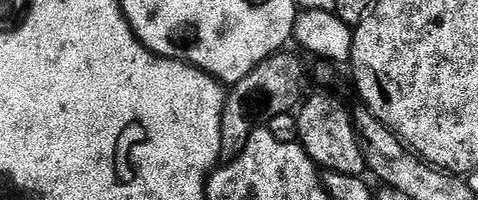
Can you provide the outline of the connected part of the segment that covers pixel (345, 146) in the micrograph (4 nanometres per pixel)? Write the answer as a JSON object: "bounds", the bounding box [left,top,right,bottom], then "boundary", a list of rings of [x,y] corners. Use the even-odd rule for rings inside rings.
{"bounds":[298,92,366,176],"boundary":[[[316,92],[312,97],[305,99],[298,108],[298,130],[301,148],[306,150],[308,157],[324,172],[337,172],[343,176],[364,176],[366,172],[366,157],[364,147],[360,145],[360,135],[352,125],[352,114],[349,105],[344,105],[336,96],[327,96],[324,92]]]}

